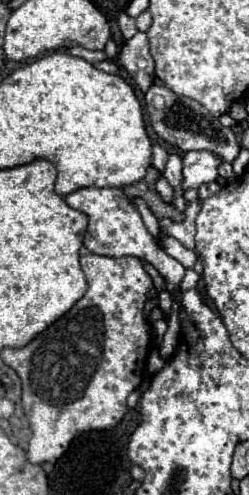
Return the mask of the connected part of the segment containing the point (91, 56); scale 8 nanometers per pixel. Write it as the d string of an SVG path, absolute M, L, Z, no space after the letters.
M75 46L75 48L67 50L67 52L69 52L69 54L73 54L73 56L83 58L83 60L87 60L87 62L91 62L91 64L97 64L97 62L101 62L101 60L105 60L105 58L107 58L107 56L105 56L105 52L85 50L85 48L81 48L81 46Z

